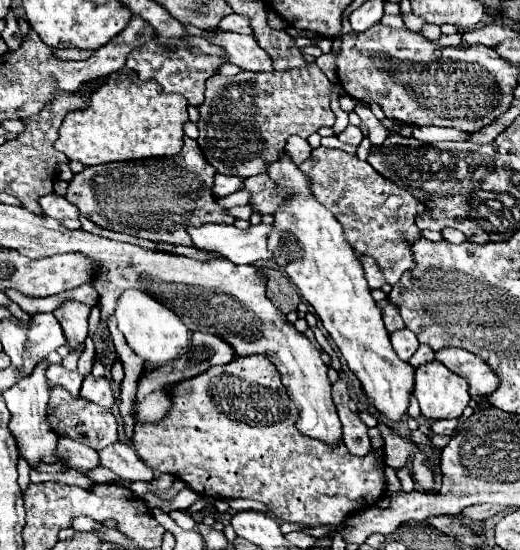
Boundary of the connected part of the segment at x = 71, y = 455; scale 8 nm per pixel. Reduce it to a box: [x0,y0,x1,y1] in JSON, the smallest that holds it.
[57,438,99,472]

